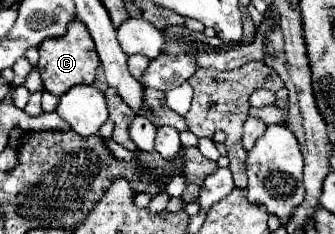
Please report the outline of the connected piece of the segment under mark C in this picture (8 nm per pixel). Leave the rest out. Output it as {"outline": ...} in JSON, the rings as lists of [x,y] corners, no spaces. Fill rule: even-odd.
{"outline":[[[73,20],[69,24],[69,30],[65,36],[61,38],[51,38],[51,40],[45,40],[41,46],[39,46],[39,74],[41,74],[41,80],[43,80],[43,86],[47,92],[55,94],[55,96],[61,96],[65,94],[71,86],[77,86],[77,84],[93,84],[95,80],[95,72],[99,68],[99,54],[95,50],[95,44],[93,44],[93,38],[87,30],[87,26],[79,20]]]}

